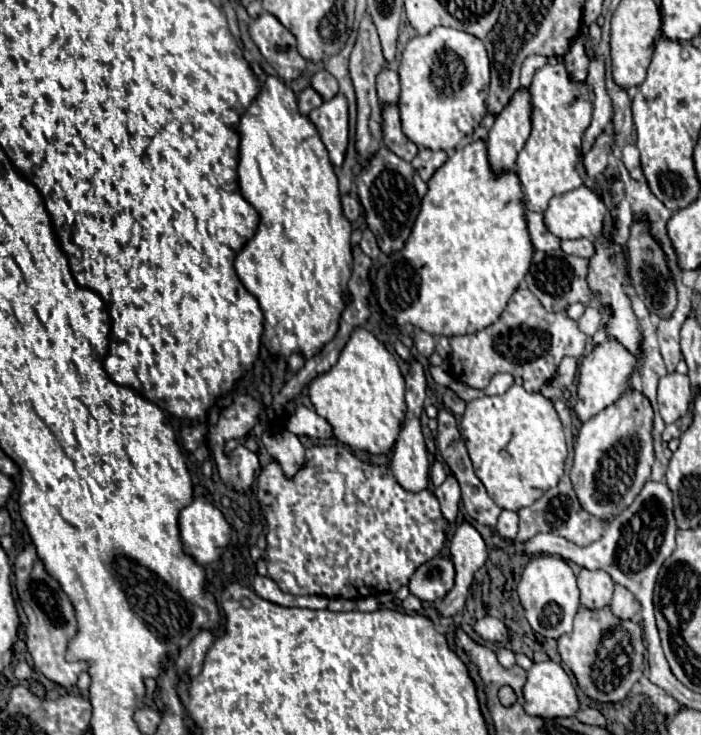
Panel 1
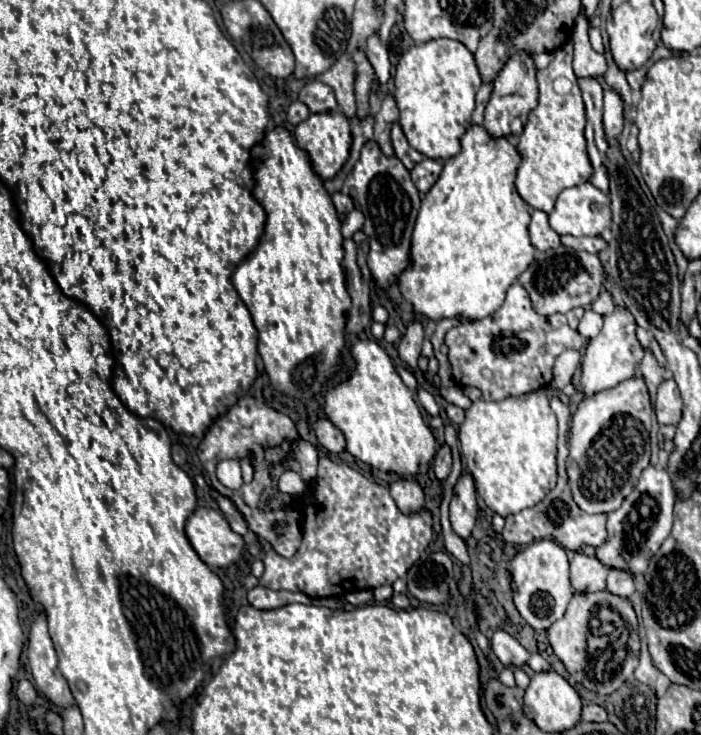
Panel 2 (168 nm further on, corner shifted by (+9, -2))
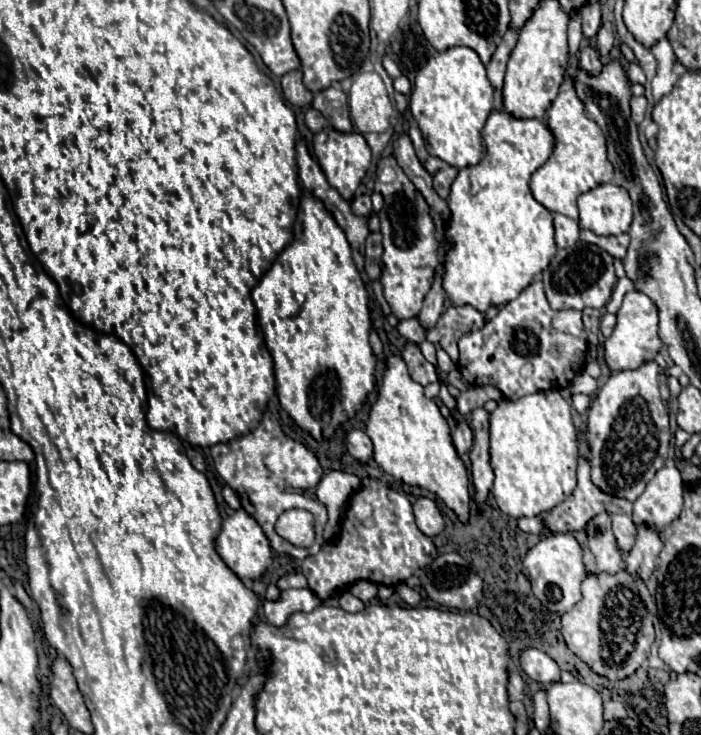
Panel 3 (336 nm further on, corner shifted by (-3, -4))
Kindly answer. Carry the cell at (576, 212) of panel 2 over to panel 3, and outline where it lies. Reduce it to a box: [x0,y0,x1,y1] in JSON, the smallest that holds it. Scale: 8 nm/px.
[578,184,632,234]

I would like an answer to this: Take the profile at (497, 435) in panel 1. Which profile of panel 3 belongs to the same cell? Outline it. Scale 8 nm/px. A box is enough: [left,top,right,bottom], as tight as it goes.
[490,390,578,518]

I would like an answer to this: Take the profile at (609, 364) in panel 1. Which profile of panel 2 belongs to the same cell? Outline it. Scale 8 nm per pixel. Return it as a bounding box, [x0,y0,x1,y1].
[580,306,644,398]

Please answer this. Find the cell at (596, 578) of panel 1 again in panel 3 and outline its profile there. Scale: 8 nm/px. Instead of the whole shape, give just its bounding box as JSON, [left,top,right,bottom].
[584,512,624,574]

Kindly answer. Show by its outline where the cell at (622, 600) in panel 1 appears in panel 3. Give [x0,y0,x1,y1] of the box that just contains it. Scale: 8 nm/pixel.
[626,524,664,580]

